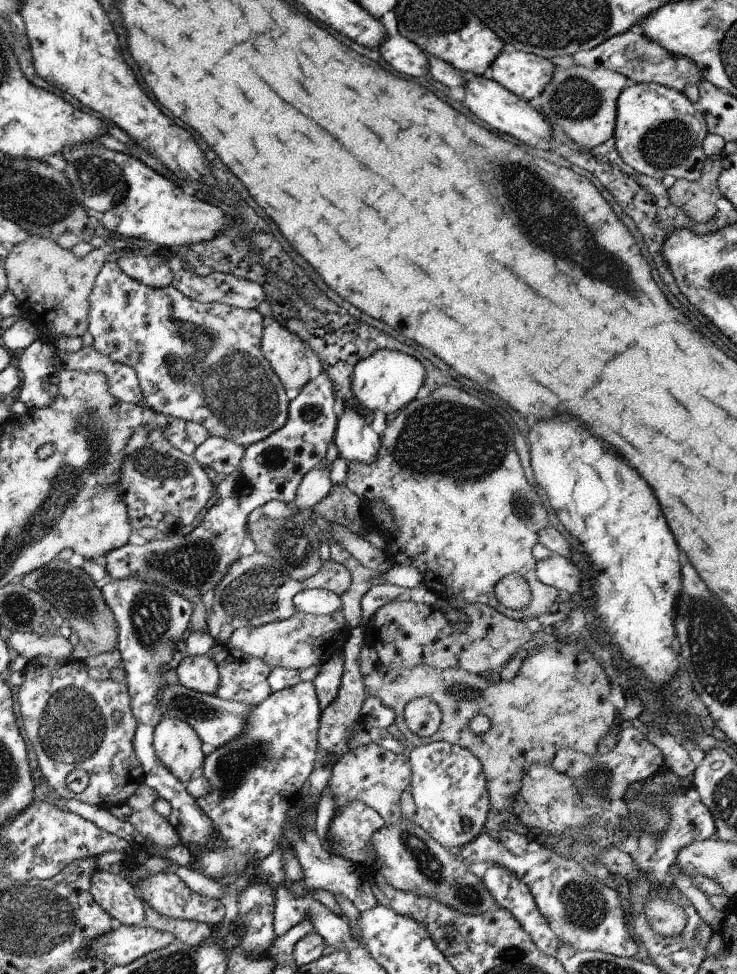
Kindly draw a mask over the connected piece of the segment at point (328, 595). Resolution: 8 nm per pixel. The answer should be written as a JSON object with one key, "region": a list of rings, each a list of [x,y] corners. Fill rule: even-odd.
{"region":[[[307,589],[295,599],[295,610],[298,613],[314,615],[334,615],[343,610],[341,598],[327,589]]]}

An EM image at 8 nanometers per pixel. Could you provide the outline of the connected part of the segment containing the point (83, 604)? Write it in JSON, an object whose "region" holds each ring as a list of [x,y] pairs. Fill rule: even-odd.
{"region":[[[55,557],[48,565],[22,577],[22,586],[44,596],[44,600],[56,609],[61,620],[80,637],[79,644],[68,659],[83,661],[91,655],[100,655],[117,648],[119,634],[114,612],[107,606],[102,590],[96,588],[92,578],[82,567],[74,568],[68,561],[64,562]]]}

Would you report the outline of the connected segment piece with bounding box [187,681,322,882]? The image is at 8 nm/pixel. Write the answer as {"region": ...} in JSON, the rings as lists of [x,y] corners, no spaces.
{"region":[[[307,681],[299,683],[297,686],[273,693],[267,700],[264,700],[260,705],[256,705],[249,716],[247,717],[247,725],[241,732],[241,734],[234,738],[227,745],[216,748],[214,752],[208,754],[207,762],[204,762],[202,775],[211,784],[211,790],[204,796],[196,799],[196,803],[199,804],[199,808],[212,820],[213,828],[215,829],[215,841],[208,841],[207,843],[200,843],[198,846],[187,846],[191,854],[191,869],[199,871],[207,878],[229,882],[228,876],[238,877],[248,870],[251,871],[254,868],[253,861],[266,859],[276,848],[279,846],[280,837],[285,834],[285,825],[287,824],[287,818],[291,807],[295,804],[296,799],[301,798],[301,791],[304,788],[308,788],[311,775],[314,773],[314,764],[316,762],[316,754],[319,744],[319,730],[321,728],[320,722],[322,722],[322,710],[319,706],[318,694],[315,690],[315,684]]]}

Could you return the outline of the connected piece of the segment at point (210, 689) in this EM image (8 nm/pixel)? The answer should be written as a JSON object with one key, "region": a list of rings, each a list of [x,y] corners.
{"region":[[[211,655],[182,658],[176,663],[181,686],[200,693],[217,696],[220,678],[219,671]]]}

